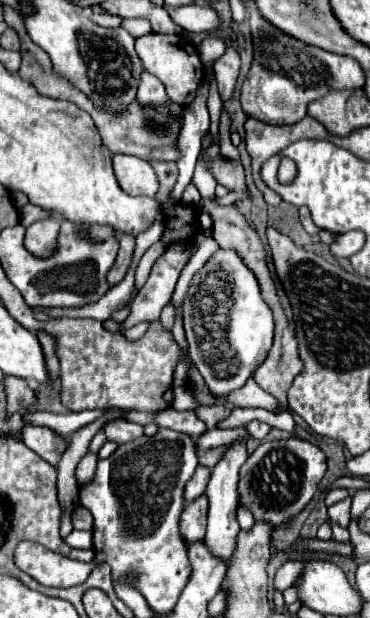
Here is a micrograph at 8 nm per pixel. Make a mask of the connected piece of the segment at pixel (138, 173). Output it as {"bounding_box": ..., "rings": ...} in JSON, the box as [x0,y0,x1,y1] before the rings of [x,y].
{"bounding_box":[112,154,158,198],"rings":[[[114,154],[112,164],[116,180],[126,194],[154,198],[158,192],[158,178],[146,160],[128,154]]]}

